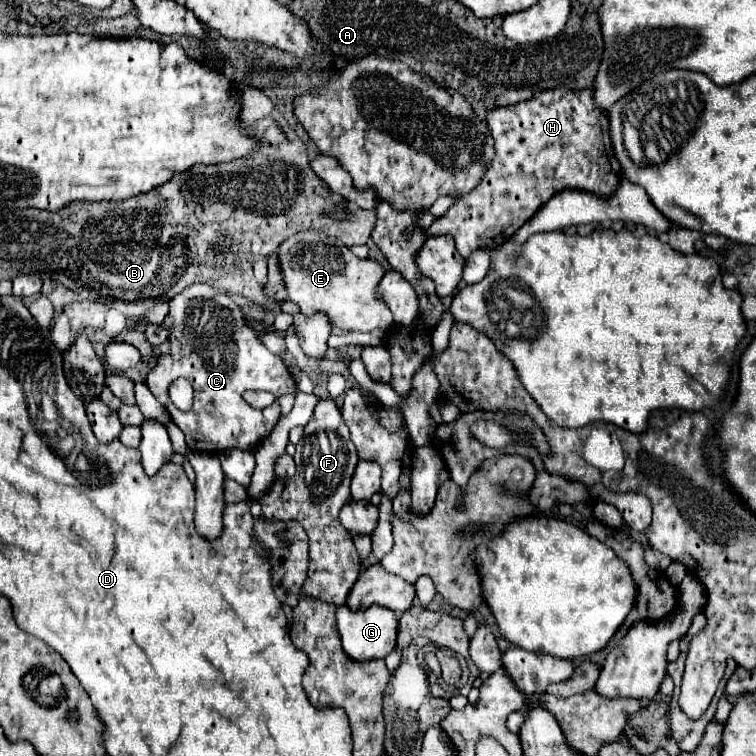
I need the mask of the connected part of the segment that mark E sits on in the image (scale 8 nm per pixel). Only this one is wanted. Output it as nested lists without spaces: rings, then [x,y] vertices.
[[[297,232],[279,244],[279,268],[283,274],[287,296],[305,316],[325,314],[331,326],[349,332],[371,332],[375,328],[389,330],[393,318],[389,308],[377,300],[377,284],[383,276],[381,264],[357,258],[347,246],[337,246],[337,238],[319,232]]]

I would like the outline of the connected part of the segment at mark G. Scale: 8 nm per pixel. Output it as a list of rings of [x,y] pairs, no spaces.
[[[339,606],[335,610],[337,616],[337,628],[341,634],[341,642],[345,652],[353,658],[353,660],[373,660],[373,658],[385,658],[397,642],[397,616],[393,610],[389,608],[381,608],[381,606],[373,606],[373,608],[365,608],[361,612],[353,612],[347,606]]]

